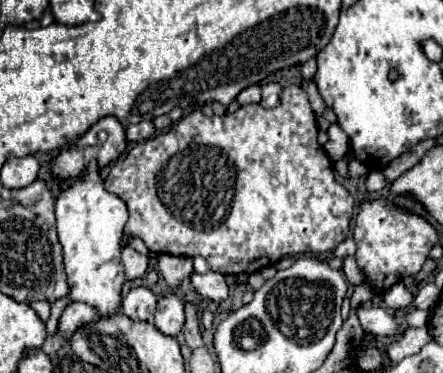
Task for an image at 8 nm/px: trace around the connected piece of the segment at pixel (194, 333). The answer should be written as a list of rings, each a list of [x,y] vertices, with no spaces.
[[[186,303],[184,307],[186,313],[186,323],[184,323],[184,337],[190,349],[196,349],[202,345],[202,333],[200,333],[200,317],[198,317],[198,307],[194,303]]]

